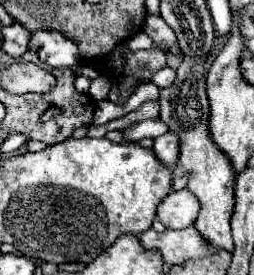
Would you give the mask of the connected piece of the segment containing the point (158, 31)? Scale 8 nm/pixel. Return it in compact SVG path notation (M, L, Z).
M147 16L145 24L143 24L143 30L153 38L153 42L157 42L161 48L171 48L173 54L179 52L179 48L175 46L177 44L177 38L173 34L173 30L165 24L165 20L161 16Z

